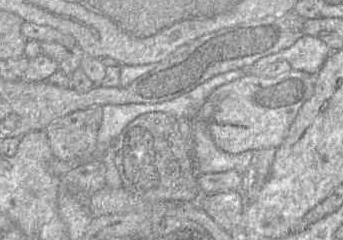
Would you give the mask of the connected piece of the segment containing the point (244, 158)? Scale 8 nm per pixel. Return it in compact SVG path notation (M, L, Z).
M192 120L191 143L198 175L231 170L245 175L254 155L252 150L231 154L219 149L205 121Z

